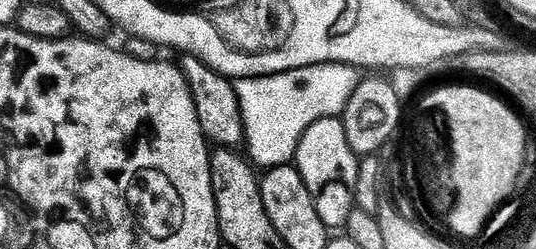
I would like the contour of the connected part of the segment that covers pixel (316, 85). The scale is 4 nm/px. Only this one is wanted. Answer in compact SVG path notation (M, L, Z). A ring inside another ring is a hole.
M328 62L327 64L319 64L318 66L308 66L307 68L299 68L298 70L284 70L282 74L269 74L266 78L242 78L236 83L237 99L239 100L239 108L241 109L241 115L243 116L243 124L245 125L245 141L244 145L249 146L247 154L250 159L258 167L272 168L275 166L284 166L292 163L297 157L297 145L299 140L303 136L303 132L307 132L307 128L311 128L311 124L315 124L319 120L324 118L341 118L344 115L347 104L351 100L353 95L353 89L357 87L359 81L358 71L352 66L344 66L338 62Z

